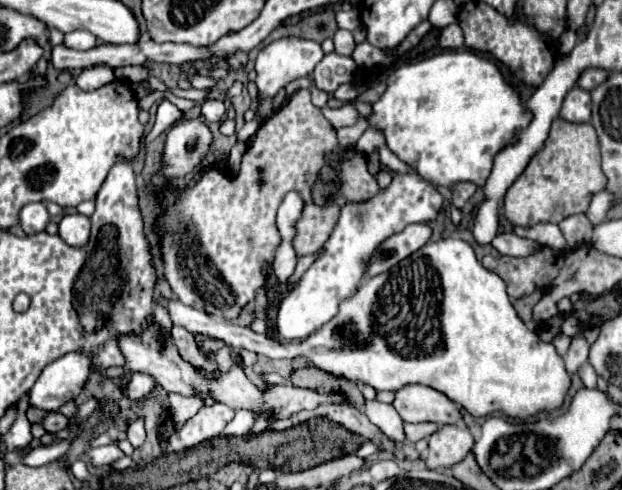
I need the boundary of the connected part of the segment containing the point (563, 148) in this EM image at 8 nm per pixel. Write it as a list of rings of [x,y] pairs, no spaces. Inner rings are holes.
[[[554,119],[544,147],[534,153],[522,175],[510,185],[504,197],[504,215],[512,225],[532,227],[536,223],[558,223],[568,215],[586,213],[594,193],[606,189],[606,175],[600,169],[600,145],[590,123]],[[562,205],[562,211],[556,207]]]

